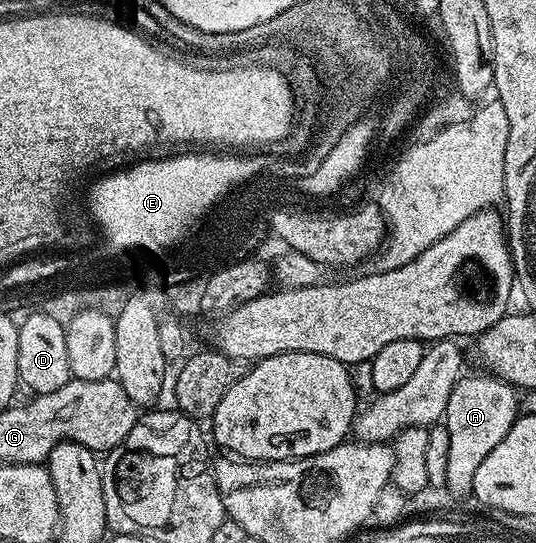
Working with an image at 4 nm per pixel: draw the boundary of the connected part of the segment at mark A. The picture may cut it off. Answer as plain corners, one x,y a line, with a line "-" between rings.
492,374
484,375
462,375
455,390
451,390
451,398
447,398
443,423
449,431
451,447
447,453
445,488
453,496
468,497
472,493
475,470
507,438
507,430
511,430
519,415
519,396
513,385

